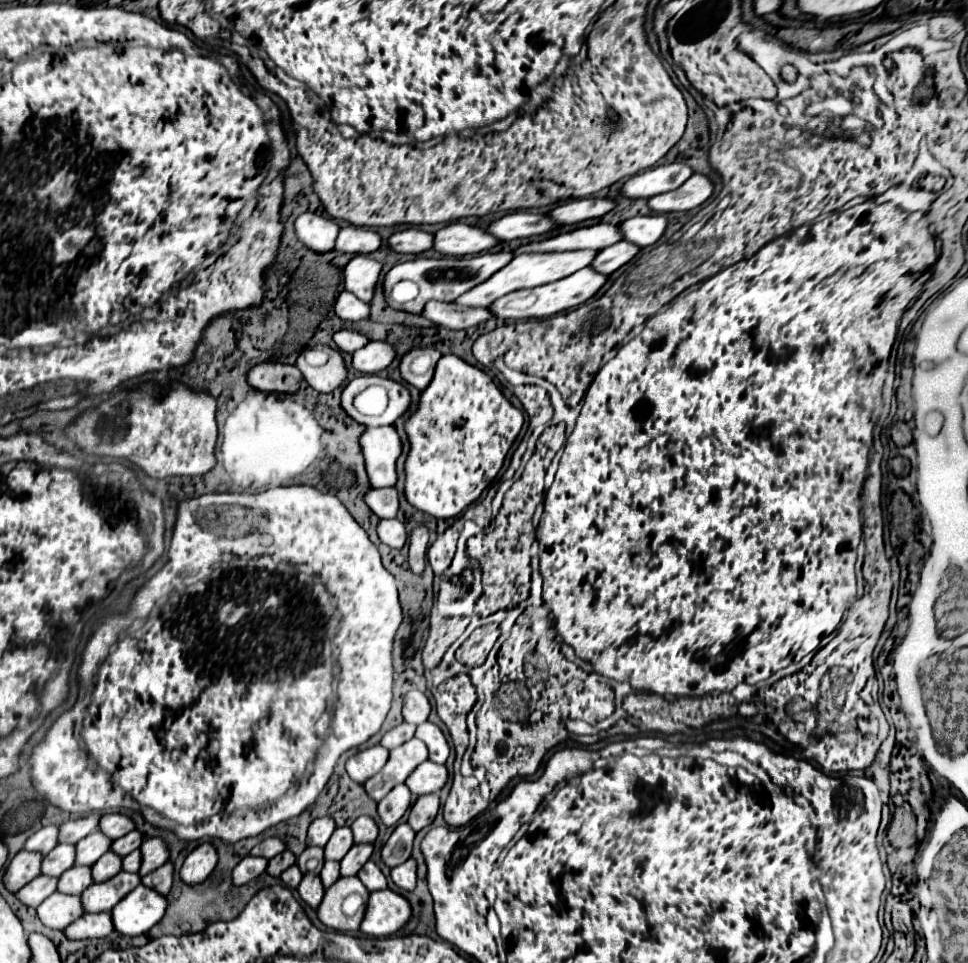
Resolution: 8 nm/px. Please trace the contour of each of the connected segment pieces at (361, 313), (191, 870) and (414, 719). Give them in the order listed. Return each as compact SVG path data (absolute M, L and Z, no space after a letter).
M342 291L334 301L334 313L342 321L360 321L368 317L368 305L362 303L356 295Z
M210 843L198 845L190 855L184 859L182 869L180 869L180 879L186 885L200 885L208 879L212 869L216 867L218 855Z
M410 691L404 697L404 707L402 707L403 723L410 725L420 725L428 719L430 715L430 701L422 691Z

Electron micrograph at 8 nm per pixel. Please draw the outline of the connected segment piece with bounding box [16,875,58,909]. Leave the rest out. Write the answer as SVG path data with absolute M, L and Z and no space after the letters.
M38 875L36 879L32 879L28 885L24 885L16 897L20 903L24 903L26 907L32 907L36 909L48 895L52 895L56 891L56 877L44 877L44 875Z

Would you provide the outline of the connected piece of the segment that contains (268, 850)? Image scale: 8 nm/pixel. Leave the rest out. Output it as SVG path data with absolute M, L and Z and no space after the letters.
M268 837L268 839L264 839L262 843L258 843L252 851L250 851L250 855L260 855L260 857L264 857L264 859L272 859L272 857L276 857L278 853L282 853L286 847L284 847L284 843L280 841L280 839L276 839L276 837Z

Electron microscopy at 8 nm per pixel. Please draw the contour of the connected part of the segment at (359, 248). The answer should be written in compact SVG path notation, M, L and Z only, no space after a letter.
M344 225L336 239L336 251L342 253L372 253L380 247L380 235L370 227Z

